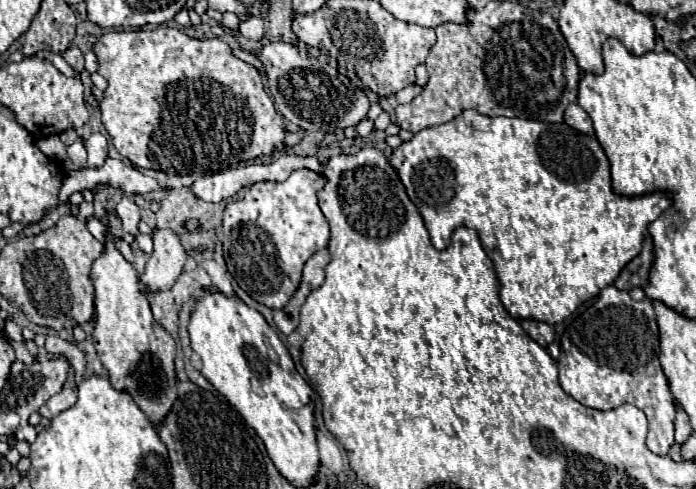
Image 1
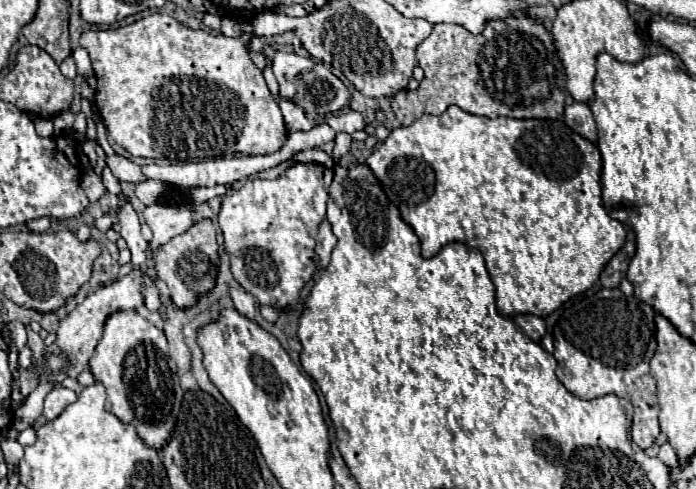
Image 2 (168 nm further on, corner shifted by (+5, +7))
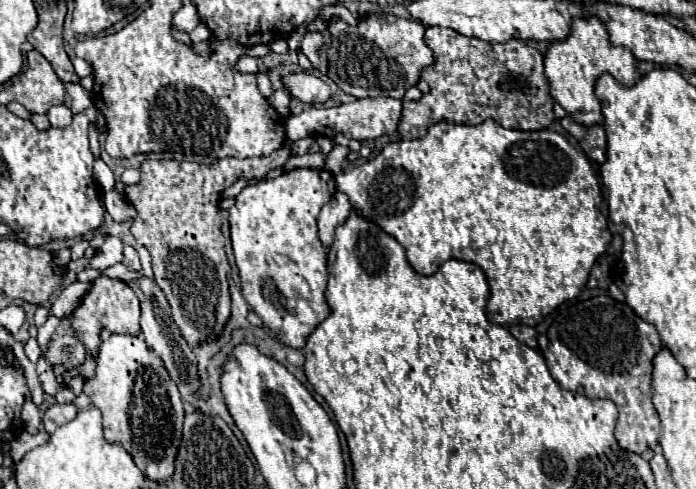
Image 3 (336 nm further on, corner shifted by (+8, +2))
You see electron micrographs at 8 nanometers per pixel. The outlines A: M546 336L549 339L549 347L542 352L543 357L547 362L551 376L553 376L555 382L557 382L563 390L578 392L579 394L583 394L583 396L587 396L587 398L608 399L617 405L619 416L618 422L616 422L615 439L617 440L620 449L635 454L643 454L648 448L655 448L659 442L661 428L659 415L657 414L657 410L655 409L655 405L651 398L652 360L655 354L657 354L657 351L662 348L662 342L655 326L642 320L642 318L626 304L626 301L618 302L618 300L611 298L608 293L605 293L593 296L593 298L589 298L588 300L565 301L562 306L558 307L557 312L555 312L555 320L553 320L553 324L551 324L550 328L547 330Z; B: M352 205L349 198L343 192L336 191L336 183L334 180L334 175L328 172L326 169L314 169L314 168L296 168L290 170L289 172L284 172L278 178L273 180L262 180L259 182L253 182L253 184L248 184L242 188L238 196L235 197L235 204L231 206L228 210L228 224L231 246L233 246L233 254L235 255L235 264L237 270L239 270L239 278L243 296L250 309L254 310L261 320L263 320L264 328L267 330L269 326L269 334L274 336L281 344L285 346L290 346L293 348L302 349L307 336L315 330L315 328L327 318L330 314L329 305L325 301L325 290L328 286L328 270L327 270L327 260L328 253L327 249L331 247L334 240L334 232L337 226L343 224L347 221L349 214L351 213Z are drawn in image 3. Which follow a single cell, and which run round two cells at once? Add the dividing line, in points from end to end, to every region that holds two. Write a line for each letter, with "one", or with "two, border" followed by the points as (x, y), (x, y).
A: one
B: two, border (336, 191), (316, 215), (318, 240), (326, 249)

